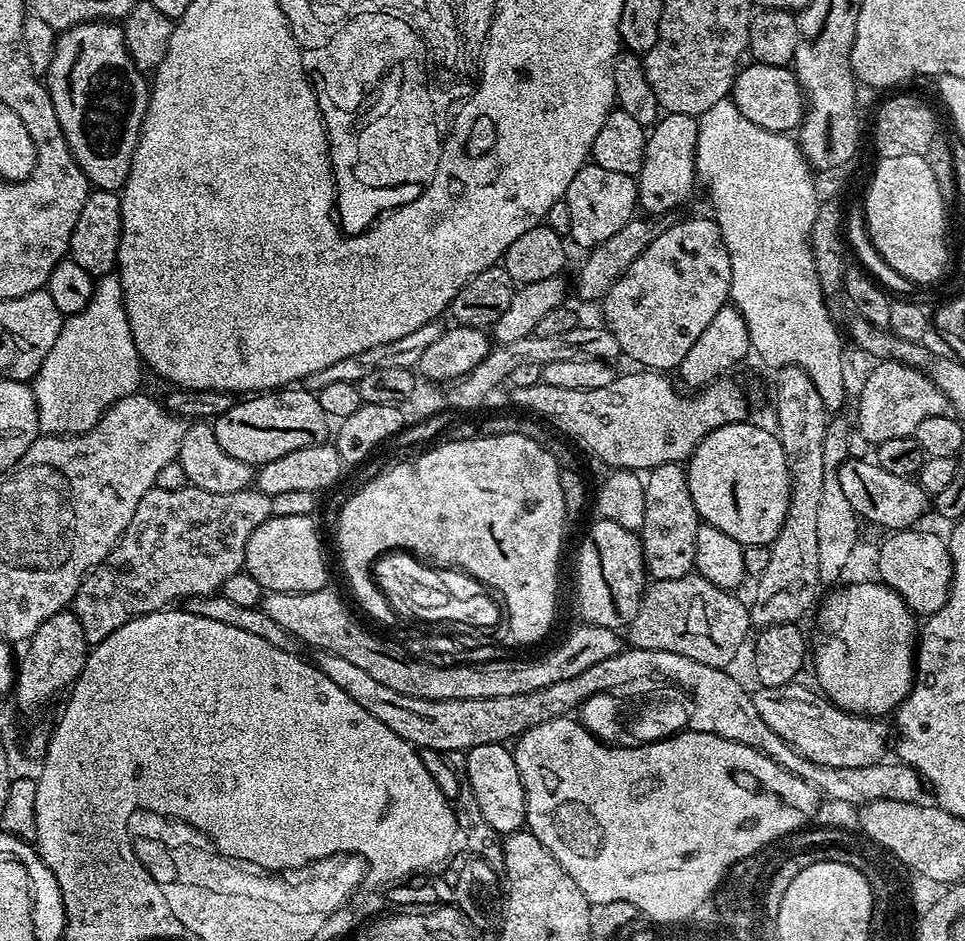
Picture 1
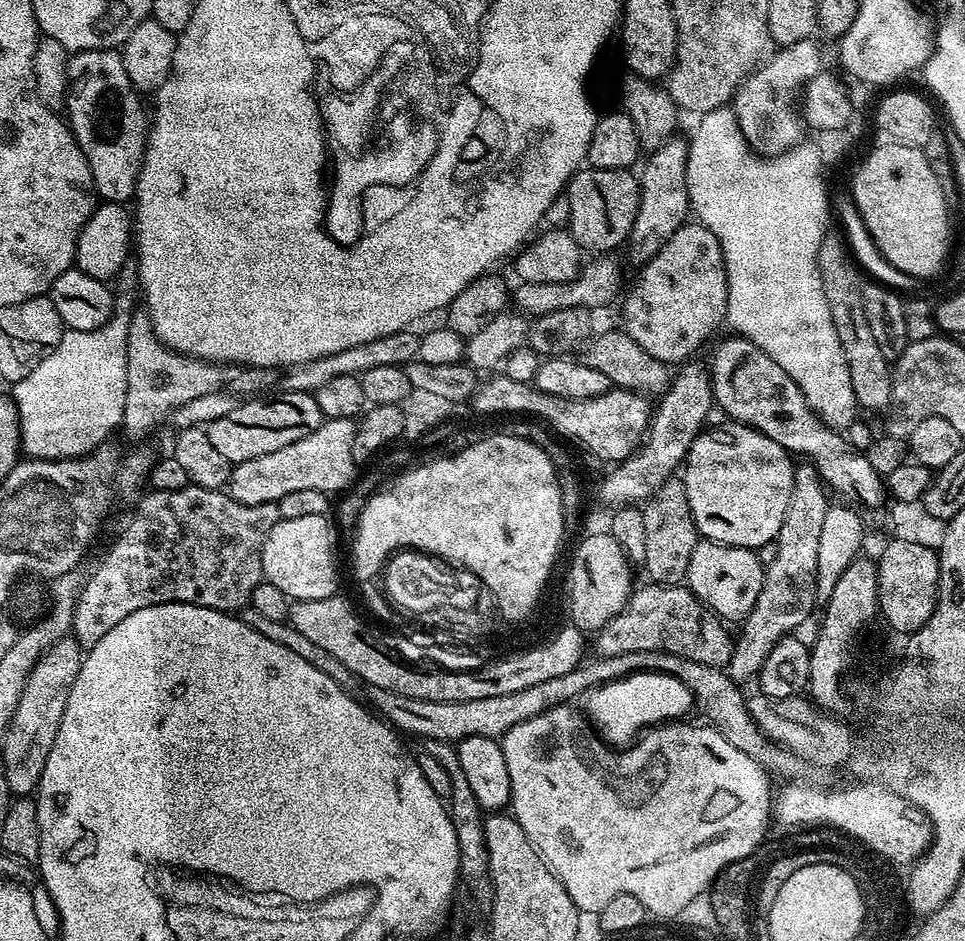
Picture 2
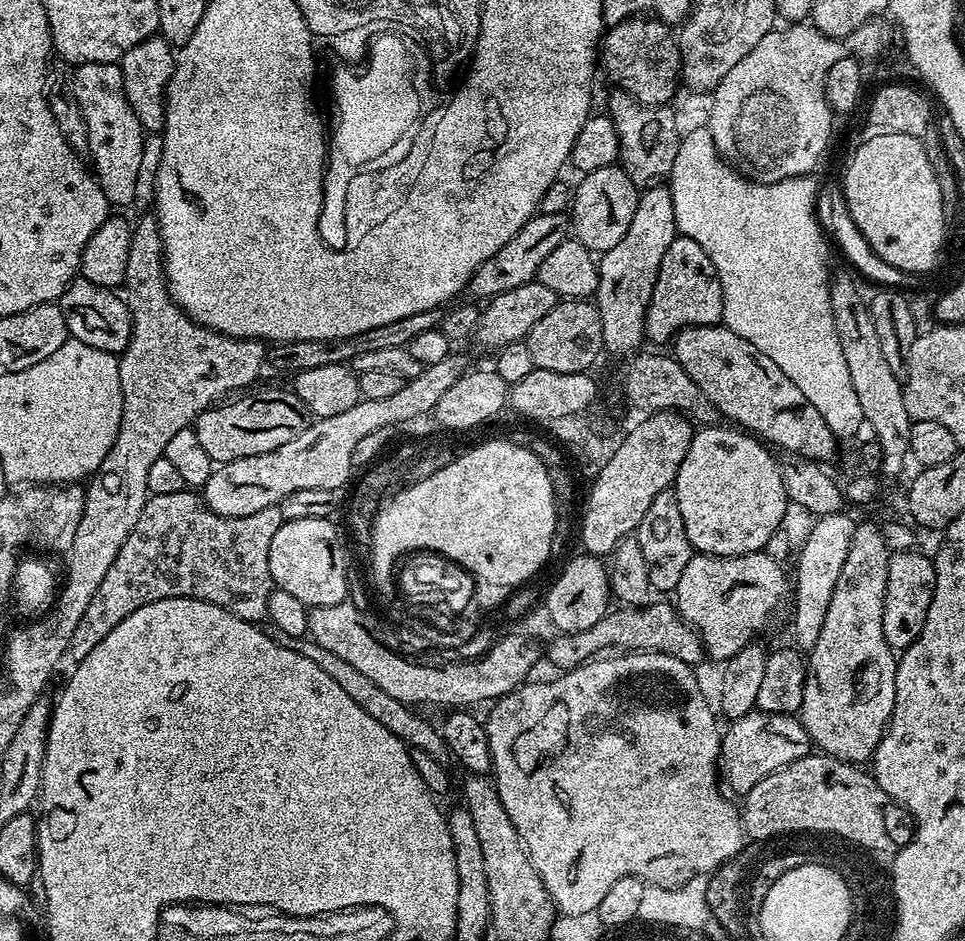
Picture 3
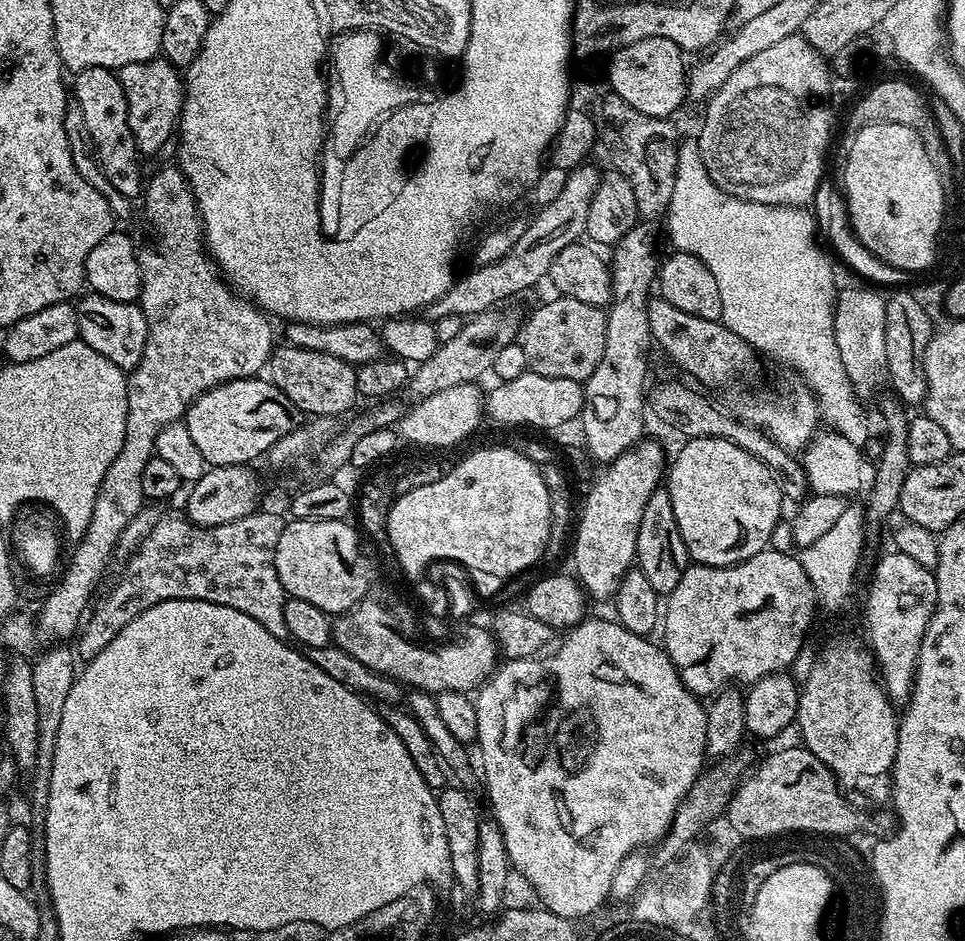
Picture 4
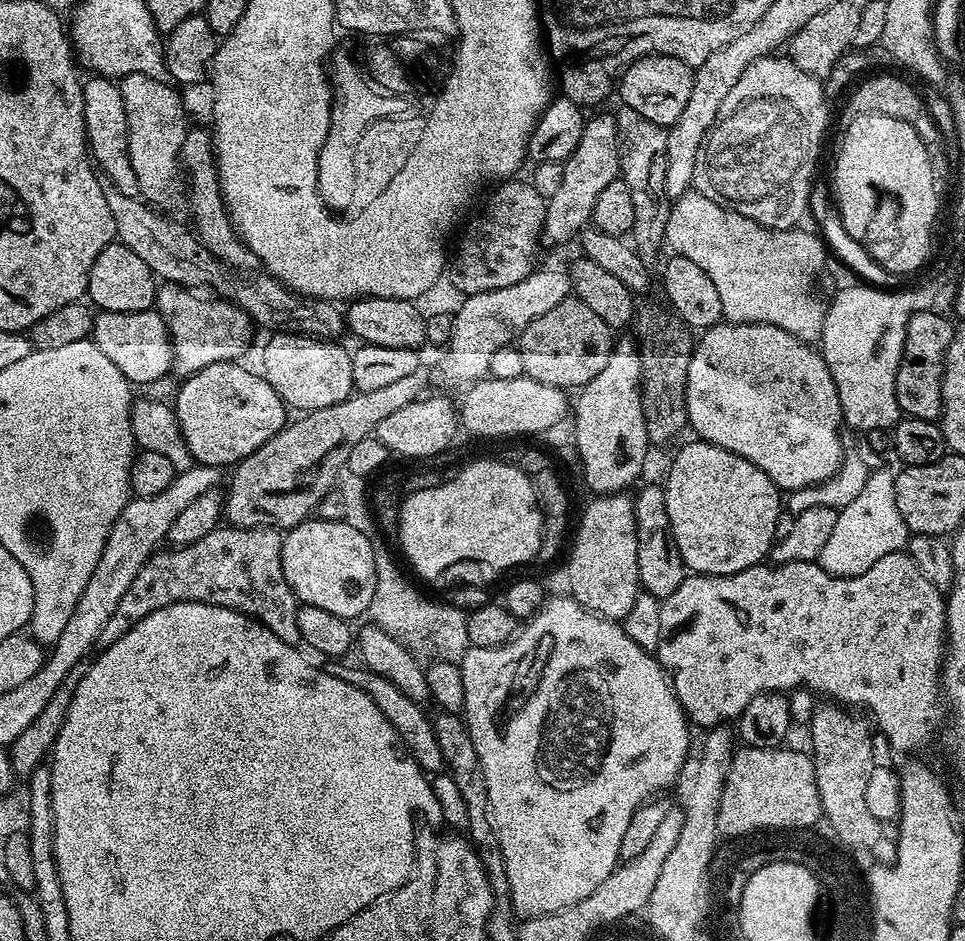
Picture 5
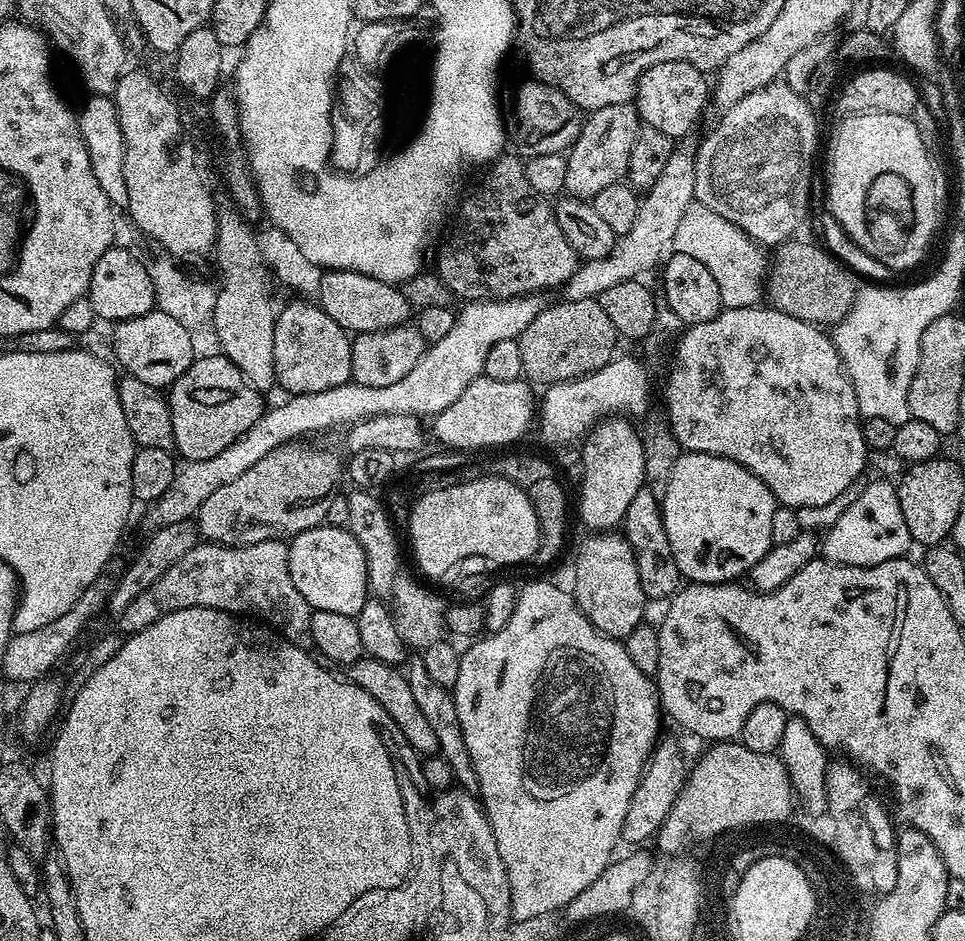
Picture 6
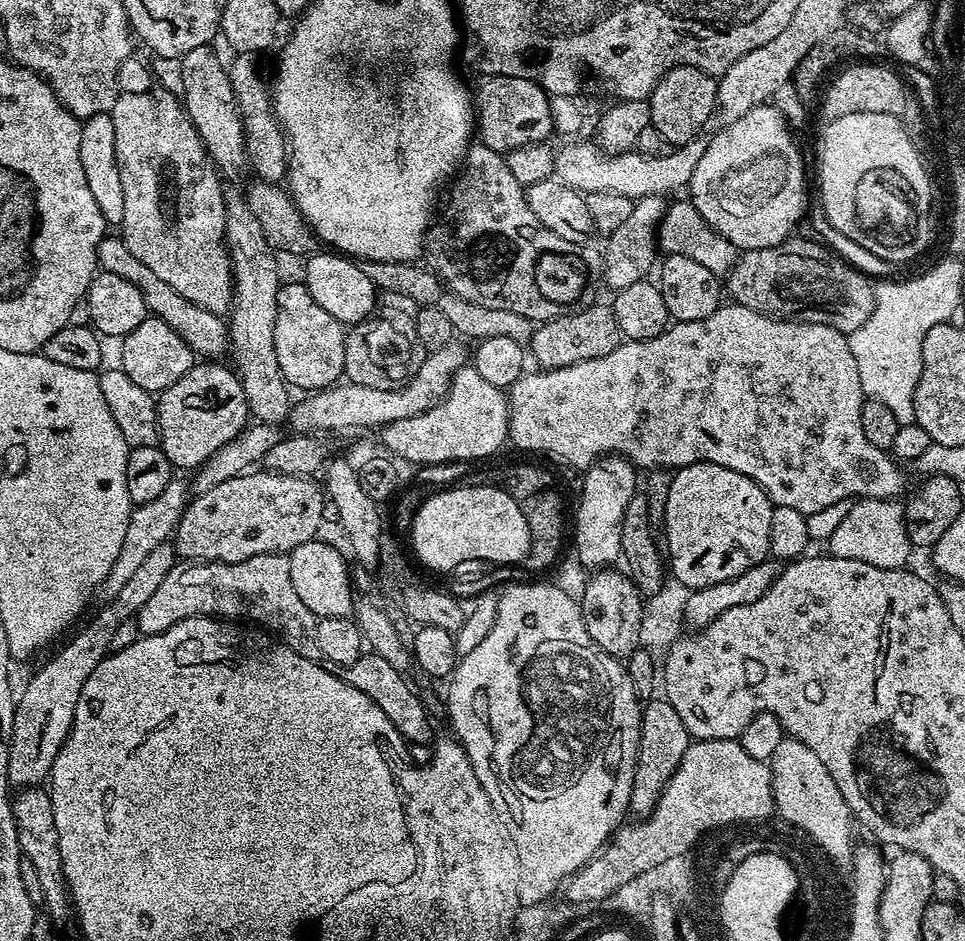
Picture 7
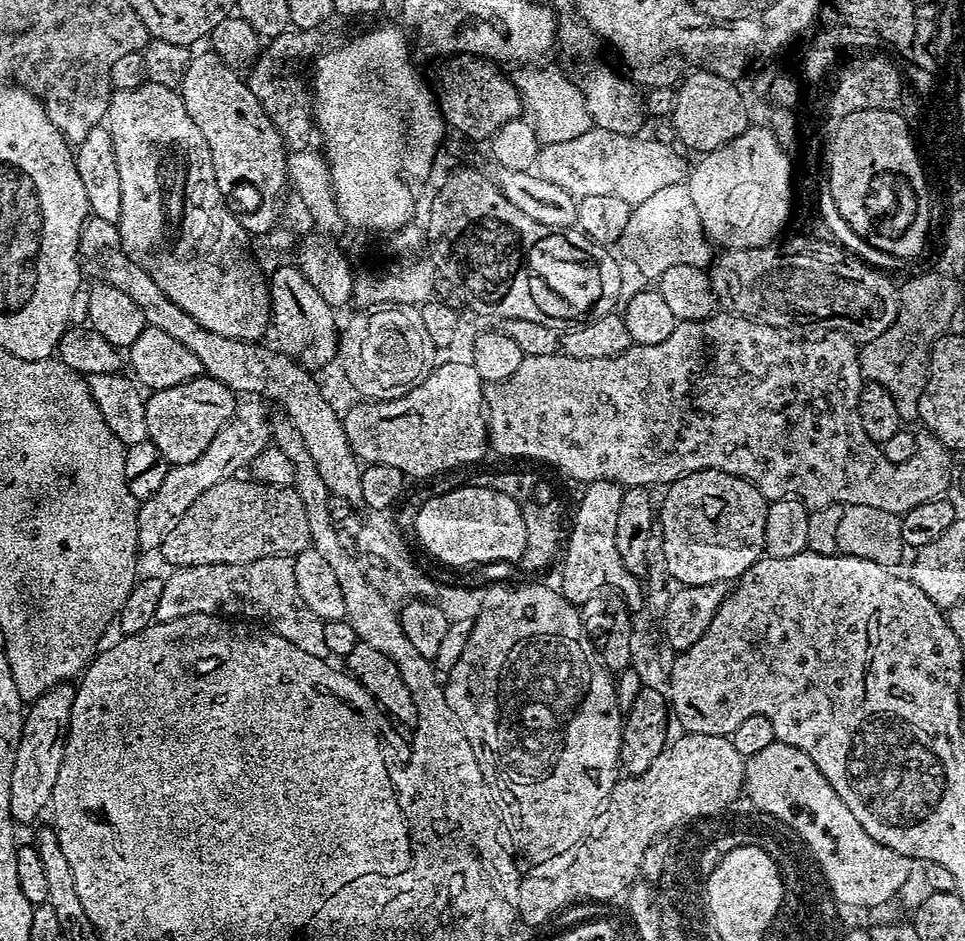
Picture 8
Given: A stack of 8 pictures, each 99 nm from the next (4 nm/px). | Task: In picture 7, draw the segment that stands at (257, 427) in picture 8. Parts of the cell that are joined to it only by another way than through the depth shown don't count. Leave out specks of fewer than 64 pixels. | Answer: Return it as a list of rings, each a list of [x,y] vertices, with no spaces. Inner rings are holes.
[[[174,478],[166,486],[166,490],[162,490],[162,494],[158,494],[158,498],[133,507],[130,514],[130,526],[126,526],[126,538],[122,541],[122,550],[118,550],[118,558],[114,562],[114,566],[110,566],[110,574],[100,583],[98,596],[101,596],[101,601],[112,600],[114,594],[118,594],[118,590],[122,590],[123,584],[136,573],[139,564],[157,546],[169,543],[170,537],[175,533],[180,521],[180,515],[188,507],[189,499],[189,485],[183,484],[180,478]]]

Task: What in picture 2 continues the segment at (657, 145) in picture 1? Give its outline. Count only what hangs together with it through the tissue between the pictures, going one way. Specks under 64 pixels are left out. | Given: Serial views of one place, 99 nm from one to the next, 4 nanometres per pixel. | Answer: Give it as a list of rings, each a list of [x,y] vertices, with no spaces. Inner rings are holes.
[[[673,138],[662,142],[662,146],[651,149],[643,161],[644,173],[639,173],[640,205],[634,226],[626,241],[628,256],[636,266],[647,264],[648,260],[662,250],[665,242],[672,237],[690,216],[688,203],[688,183],[686,166],[688,165],[688,140]]]

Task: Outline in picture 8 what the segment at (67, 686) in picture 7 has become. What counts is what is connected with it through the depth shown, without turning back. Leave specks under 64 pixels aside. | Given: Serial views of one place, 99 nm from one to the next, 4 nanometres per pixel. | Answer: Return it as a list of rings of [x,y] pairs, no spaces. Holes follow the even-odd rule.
[[[65,682],[27,705],[18,750],[14,754],[14,770],[10,773],[10,814],[17,825],[34,823],[51,805],[75,697],[75,687]]]

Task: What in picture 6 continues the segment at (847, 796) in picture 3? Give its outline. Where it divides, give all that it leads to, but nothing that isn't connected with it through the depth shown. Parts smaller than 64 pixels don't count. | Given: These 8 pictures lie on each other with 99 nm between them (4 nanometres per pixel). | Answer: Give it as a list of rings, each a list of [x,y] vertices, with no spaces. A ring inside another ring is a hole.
[[[716,742],[697,764],[691,765],[688,781],[678,794],[666,822],[656,833],[654,840],[658,848],[683,848],[691,842],[692,836],[708,836],[708,832],[720,832],[720,828],[732,828],[748,824],[748,820],[781,821],[793,815],[794,793],[788,771],[779,755],[754,754],[745,744],[739,742]]]

